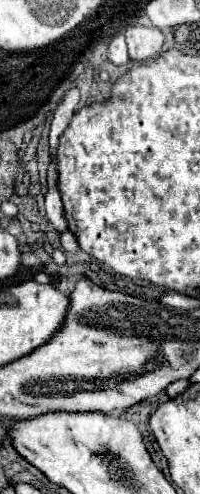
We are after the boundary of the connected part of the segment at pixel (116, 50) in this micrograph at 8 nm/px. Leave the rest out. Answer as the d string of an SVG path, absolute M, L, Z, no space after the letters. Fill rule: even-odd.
M116 33L112 39L110 39L110 45L108 45L108 61L112 61L114 65L124 65L128 63L128 51L126 51L126 41L124 41L124 35L122 33Z

